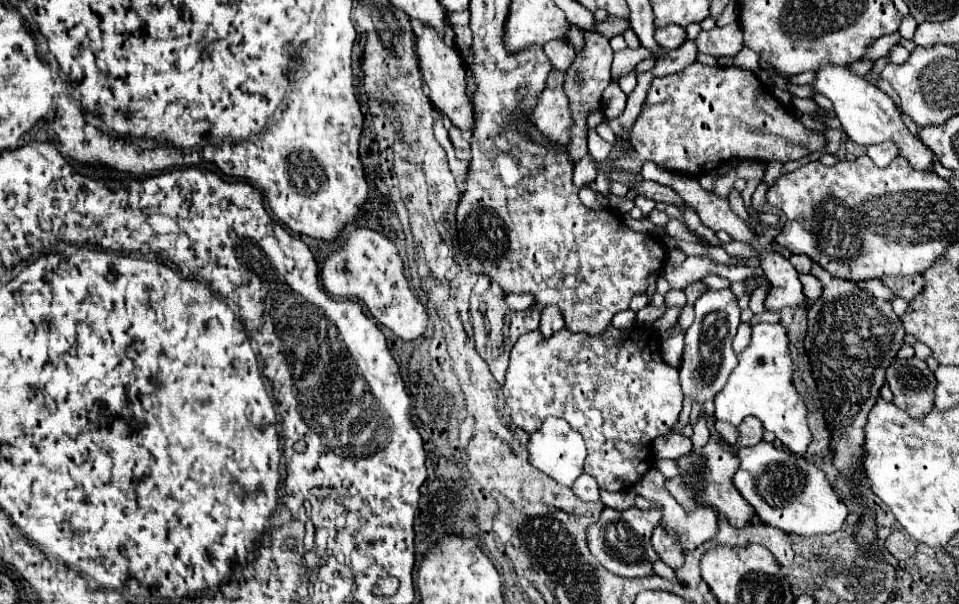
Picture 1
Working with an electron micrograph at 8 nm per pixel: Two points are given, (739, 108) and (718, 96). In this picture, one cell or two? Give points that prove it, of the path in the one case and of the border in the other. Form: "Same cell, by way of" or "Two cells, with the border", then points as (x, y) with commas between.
Same cell, by way of (731, 99)

